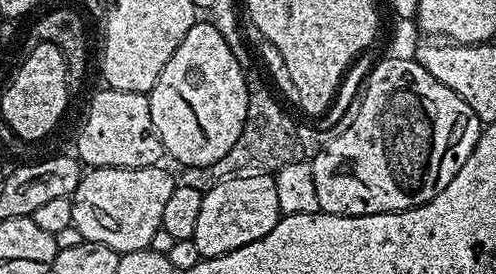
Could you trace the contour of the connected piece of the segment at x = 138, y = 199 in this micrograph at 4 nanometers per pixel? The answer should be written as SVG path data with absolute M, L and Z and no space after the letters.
M160 165L150 167L134 167L123 169L122 167L110 167L109 169L89 168L83 174L78 187L72 193L74 203L74 219L72 225L78 227L78 231L85 241L94 243L106 243L116 253L129 253L139 249L149 248L154 239L154 231L158 231L162 223L162 211L170 195L176 190L177 182Z

